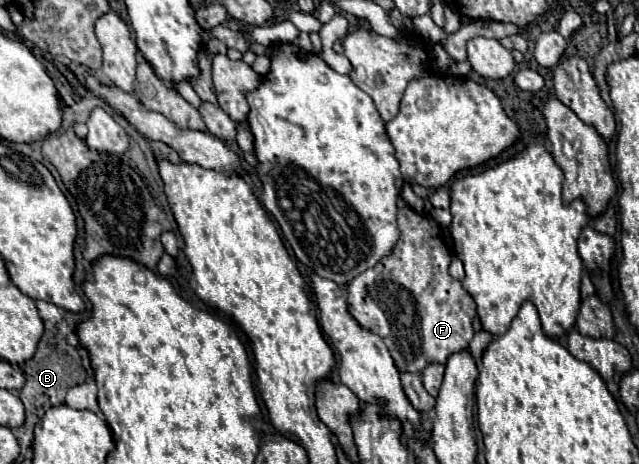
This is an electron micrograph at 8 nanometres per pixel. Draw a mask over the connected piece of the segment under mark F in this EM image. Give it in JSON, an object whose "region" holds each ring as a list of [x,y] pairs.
{"region":[[[403,207],[397,215],[401,237],[393,251],[383,257],[373,269],[367,269],[359,277],[355,277],[347,287],[347,303],[351,315],[359,321],[361,327],[375,331],[383,337],[391,357],[399,371],[419,373],[427,363],[445,363],[451,351],[463,351],[473,337],[473,317],[477,315],[477,305],[473,297],[463,289],[463,285],[449,275],[451,251],[447,249],[441,229],[429,217],[419,215],[411,207]]]}

